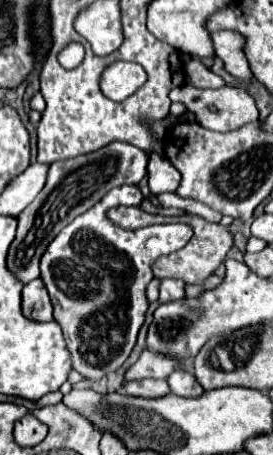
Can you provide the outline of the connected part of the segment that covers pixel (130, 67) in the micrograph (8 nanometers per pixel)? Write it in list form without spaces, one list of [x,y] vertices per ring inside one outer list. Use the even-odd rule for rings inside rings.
[[[117,61],[109,64],[101,76],[101,92],[111,100],[125,100],[147,80],[143,67],[134,62]]]

